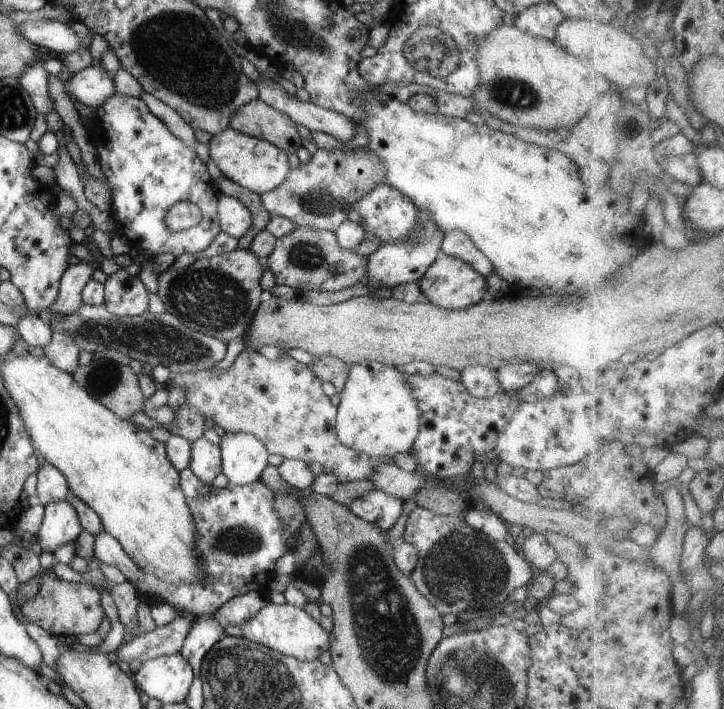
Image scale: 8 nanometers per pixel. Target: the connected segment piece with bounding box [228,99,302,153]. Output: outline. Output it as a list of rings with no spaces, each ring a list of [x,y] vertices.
[[[259,99],[241,106],[232,116],[228,128],[271,142],[285,153],[295,152],[302,146],[297,124]]]

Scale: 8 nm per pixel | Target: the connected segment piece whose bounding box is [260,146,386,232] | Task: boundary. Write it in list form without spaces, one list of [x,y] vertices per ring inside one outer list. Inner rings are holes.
[[[318,146],[317,152],[310,156],[312,160],[308,164],[300,162],[298,167],[291,168],[288,178],[278,188],[260,195],[262,206],[272,217],[284,217],[297,226],[333,232],[342,222],[348,221],[346,210],[354,210],[354,204],[363,194],[384,183],[383,164],[372,150],[366,148],[328,152]]]

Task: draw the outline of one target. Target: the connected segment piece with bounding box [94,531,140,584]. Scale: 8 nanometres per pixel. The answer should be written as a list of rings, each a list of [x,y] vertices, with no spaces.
[[[106,531],[100,532],[95,536],[95,546],[94,557],[98,561],[118,568],[126,580],[132,584],[140,578],[140,568],[134,564],[114,536]]]

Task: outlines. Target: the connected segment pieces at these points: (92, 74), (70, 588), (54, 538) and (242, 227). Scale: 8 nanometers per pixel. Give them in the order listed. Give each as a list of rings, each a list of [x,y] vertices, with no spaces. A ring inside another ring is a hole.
[[[98,65],[86,67],[69,79],[64,82],[65,92],[88,108],[96,110],[116,94],[112,74]]]
[[[54,571],[40,574],[38,594],[19,607],[27,621],[41,626],[55,637],[72,638],[80,634],[92,634],[98,630],[105,617],[100,593],[95,586],[64,581],[58,578]]]
[[[68,498],[58,502],[48,502],[44,506],[37,543],[41,551],[53,554],[60,546],[75,542],[82,531],[76,508],[70,504]]]
[[[219,193],[218,218],[221,230],[240,238],[252,225],[252,214],[238,198]]]

